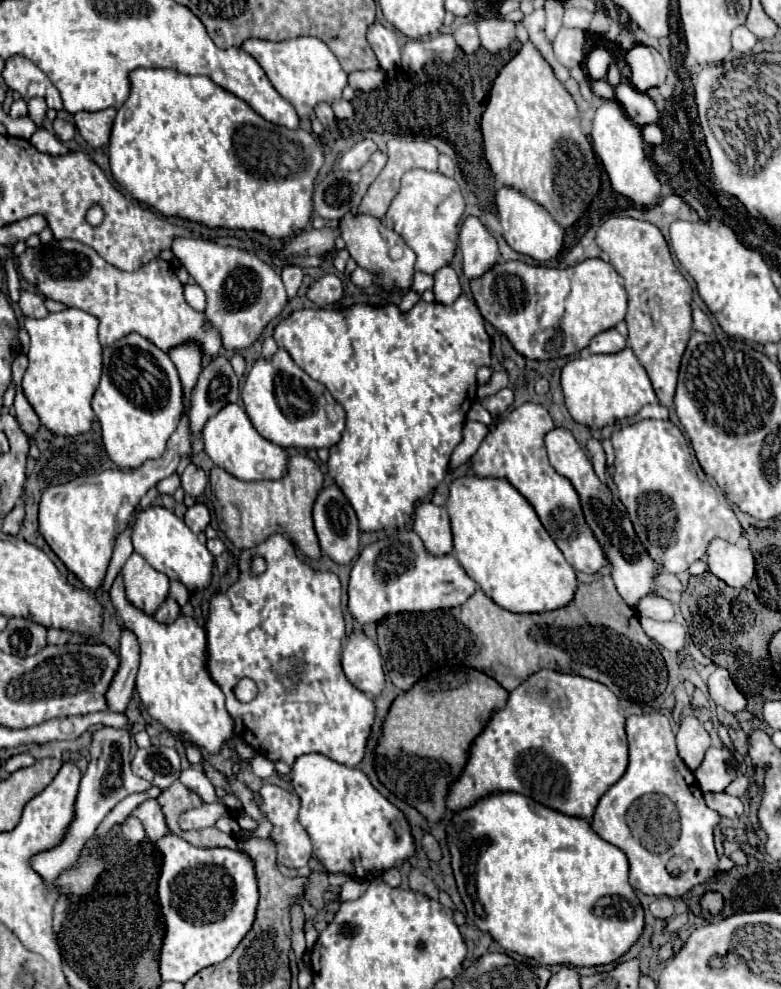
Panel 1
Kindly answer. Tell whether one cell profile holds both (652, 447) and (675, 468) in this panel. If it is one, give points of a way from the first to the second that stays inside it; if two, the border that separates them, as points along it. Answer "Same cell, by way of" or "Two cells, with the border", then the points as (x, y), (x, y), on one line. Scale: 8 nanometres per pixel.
Same cell, by way of (663, 457)

